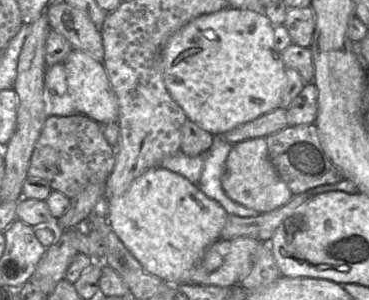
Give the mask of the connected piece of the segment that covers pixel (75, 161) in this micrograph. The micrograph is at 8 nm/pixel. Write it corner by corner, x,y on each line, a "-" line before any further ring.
84,114
48,116
35,144
28,176
46,180
53,191
59,191
69,199
92,184
105,183
116,163
116,148
110,146
102,133
102,125

